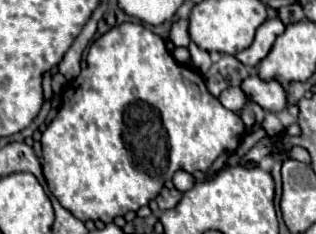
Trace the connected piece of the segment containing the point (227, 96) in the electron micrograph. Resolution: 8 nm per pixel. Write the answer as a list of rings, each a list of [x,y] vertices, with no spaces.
[[[230,87],[230,89],[222,91],[218,99],[220,99],[220,103],[222,103],[226,109],[232,109],[232,111],[236,111],[236,113],[240,113],[242,107],[244,107],[244,103],[246,103],[246,97],[244,97],[244,93],[242,93],[240,87]]]

